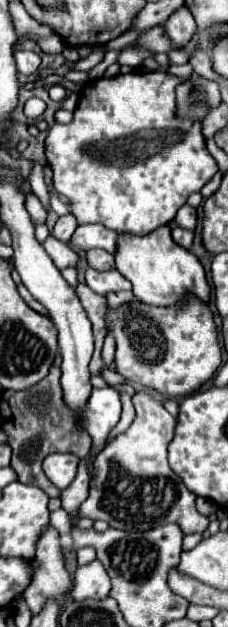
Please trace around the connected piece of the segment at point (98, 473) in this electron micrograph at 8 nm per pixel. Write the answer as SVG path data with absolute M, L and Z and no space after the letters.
M141 391L133 397L133 405L137 417L131 427L95 457L89 497L81 503L79 513L93 521L103 519L109 527L123 531L147 531L165 523L177 523L185 535L203 533L209 519L195 509L197 495L189 493L167 463L167 447L175 437L175 417Z

